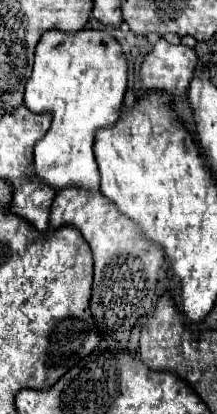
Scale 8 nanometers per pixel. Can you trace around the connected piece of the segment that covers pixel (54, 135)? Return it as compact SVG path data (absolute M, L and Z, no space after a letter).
M82 29L82 31L76 31L74 35L66 35L62 31L46 31L46 35L42 35L36 47L34 71L24 91L24 105L30 111L52 113L52 125L48 133L34 147L36 175L40 181L48 183L54 189L64 189L70 185L90 189L90 191L98 189L100 175L98 175L98 165L94 159L94 135L100 127L108 127L116 123L120 115L124 91L126 91L126 81L128 81L126 73L128 73L128 65L126 65L122 47L106 31Z

